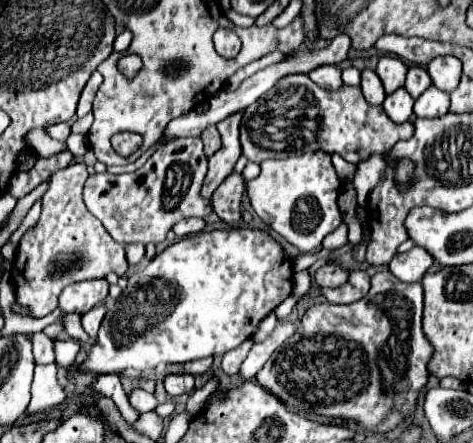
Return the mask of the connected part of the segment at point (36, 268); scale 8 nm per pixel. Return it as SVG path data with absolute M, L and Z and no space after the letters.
M84 162L70 164L68 168L52 174L50 186L42 198L42 214L36 228L28 230L12 266L12 278L18 304L30 308L32 318L44 318L58 306L60 292L72 284L92 278L104 278L108 272L122 276L128 270L124 244L116 242L102 222L86 208L82 188L88 178Z

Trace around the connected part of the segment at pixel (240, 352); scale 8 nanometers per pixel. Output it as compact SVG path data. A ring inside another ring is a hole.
M248 338L248 342L240 344L238 348L230 350L228 354L224 354L224 358L222 358L222 372L228 374L228 376L236 374L236 372L238 372L238 362L244 362L244 358L246 358L248 350L252 348L252 344L254 344L252 338Z

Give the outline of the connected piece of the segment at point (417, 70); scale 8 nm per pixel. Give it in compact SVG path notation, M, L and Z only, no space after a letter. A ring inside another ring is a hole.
M412 66L412 68L408 70L408 74L406 74L406 84L404 84L404 88L410 92L412 98L418 98L430 84L432 84L432 82L430 82L430 76L428 76L426 68L424 68L424 66Z

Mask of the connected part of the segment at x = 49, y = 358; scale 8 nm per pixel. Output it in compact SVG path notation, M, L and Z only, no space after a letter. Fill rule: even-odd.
M38 332L32 336L32 354L36 364L52 364L54 362L54 348L52 348L52 340Z

